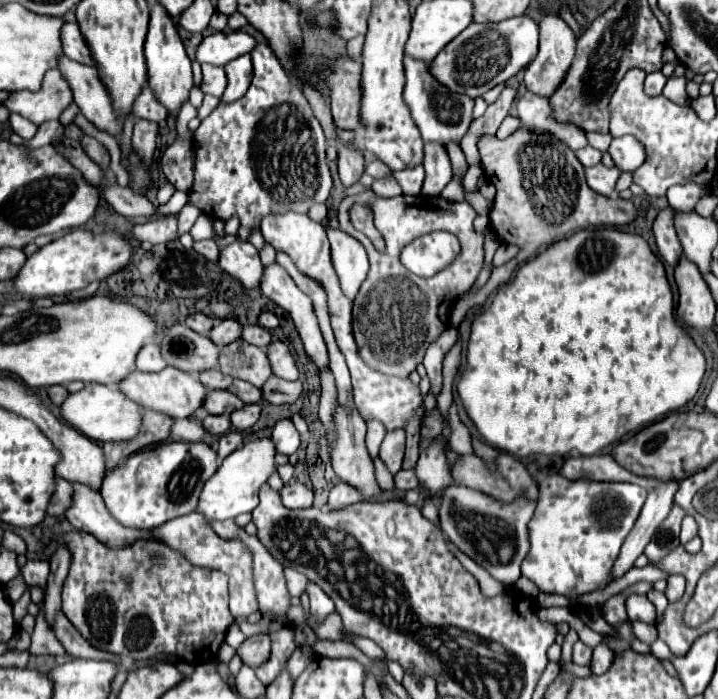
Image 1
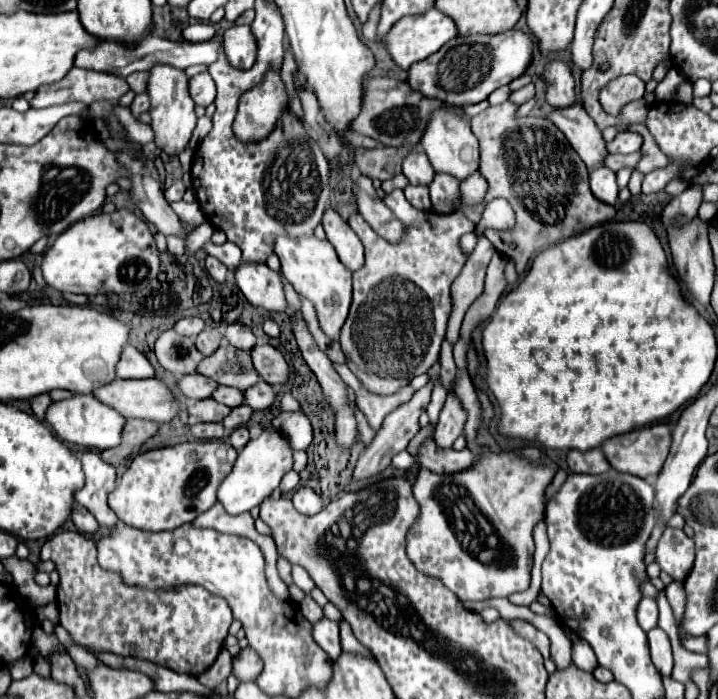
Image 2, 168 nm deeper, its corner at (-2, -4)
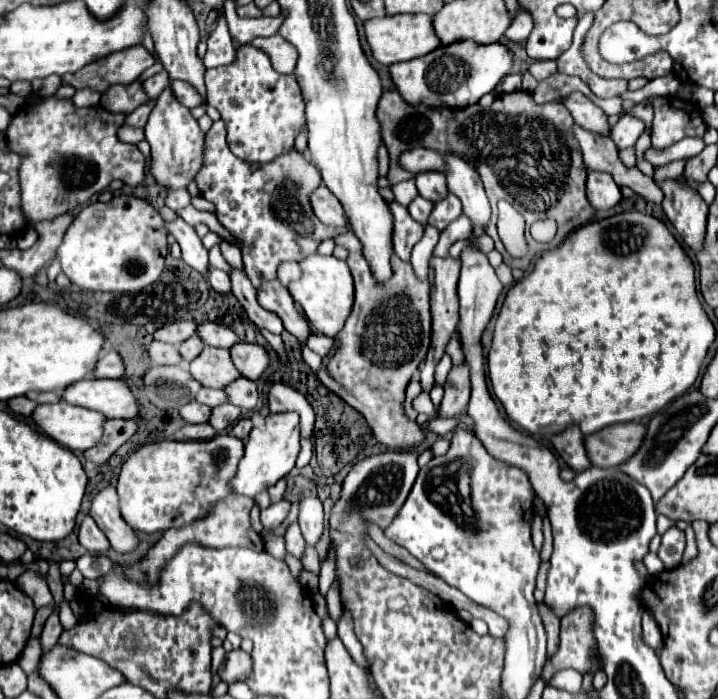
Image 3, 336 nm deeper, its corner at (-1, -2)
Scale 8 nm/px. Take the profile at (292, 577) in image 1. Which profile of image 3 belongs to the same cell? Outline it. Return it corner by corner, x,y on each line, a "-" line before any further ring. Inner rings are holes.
262,531
260,535
262,535
262,539
264,539
264,549
266,549
270,555
274,555
274,557
284,559
284,555
286,555
284,537
274,535
274,533
270,533
270,531

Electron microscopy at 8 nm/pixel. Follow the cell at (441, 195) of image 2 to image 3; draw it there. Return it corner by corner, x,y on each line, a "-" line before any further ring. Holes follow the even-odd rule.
448,195
444,201
440,201
440,203
434,205
434,211
432,211
428,223
432,227
436,227
438,231
442,231
454,219
458,219
460,215
462,215
462,203
460,203
460,199
456,195

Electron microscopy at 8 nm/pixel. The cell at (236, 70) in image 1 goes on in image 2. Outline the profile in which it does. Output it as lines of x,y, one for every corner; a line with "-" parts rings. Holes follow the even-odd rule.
236,25
229,27
223,35
223,47
227,61
237,71
247,71
255,63
257,45
249,25

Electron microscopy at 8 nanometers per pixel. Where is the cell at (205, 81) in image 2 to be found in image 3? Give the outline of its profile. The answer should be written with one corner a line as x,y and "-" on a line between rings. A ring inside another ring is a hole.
172,81
172,93
188,109
194,109
194,107
200,107
202,105
202,99
196,93
196,89
192,85
184,83
184,81

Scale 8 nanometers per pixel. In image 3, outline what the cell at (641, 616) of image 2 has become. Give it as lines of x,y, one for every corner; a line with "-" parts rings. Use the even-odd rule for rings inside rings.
644,611
644,615
642,615
642,639
654,651
658,651
662,645
662,633
660,633
654,617
648,611

